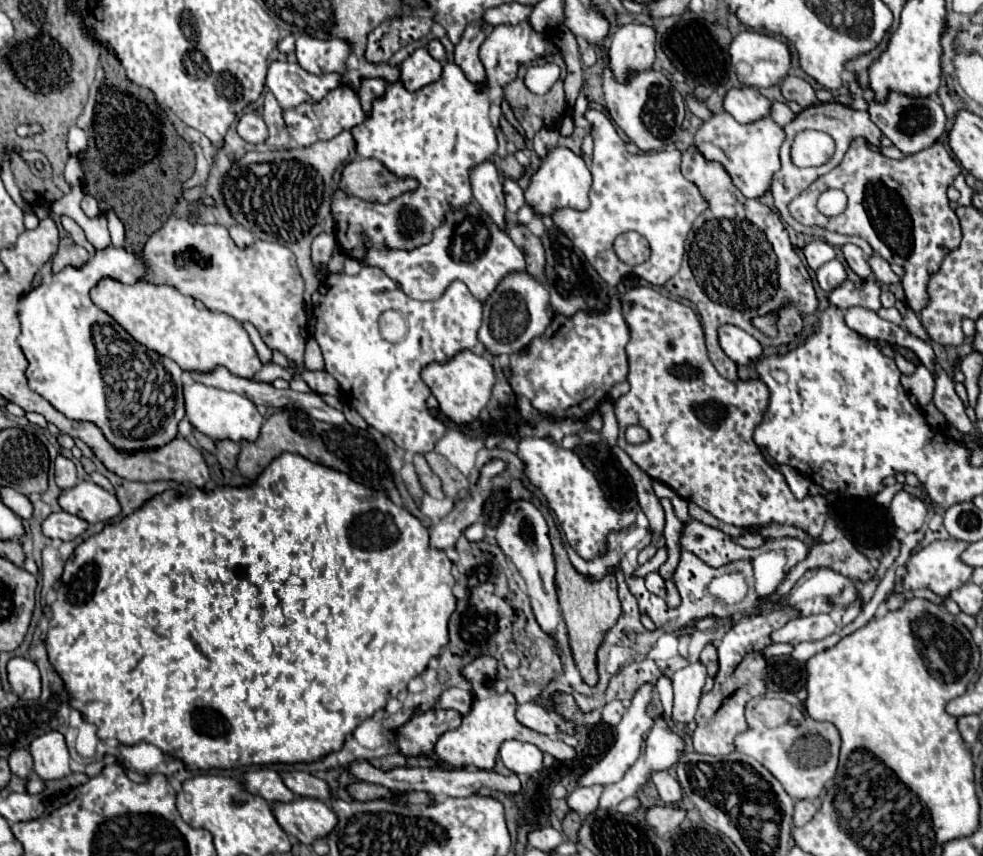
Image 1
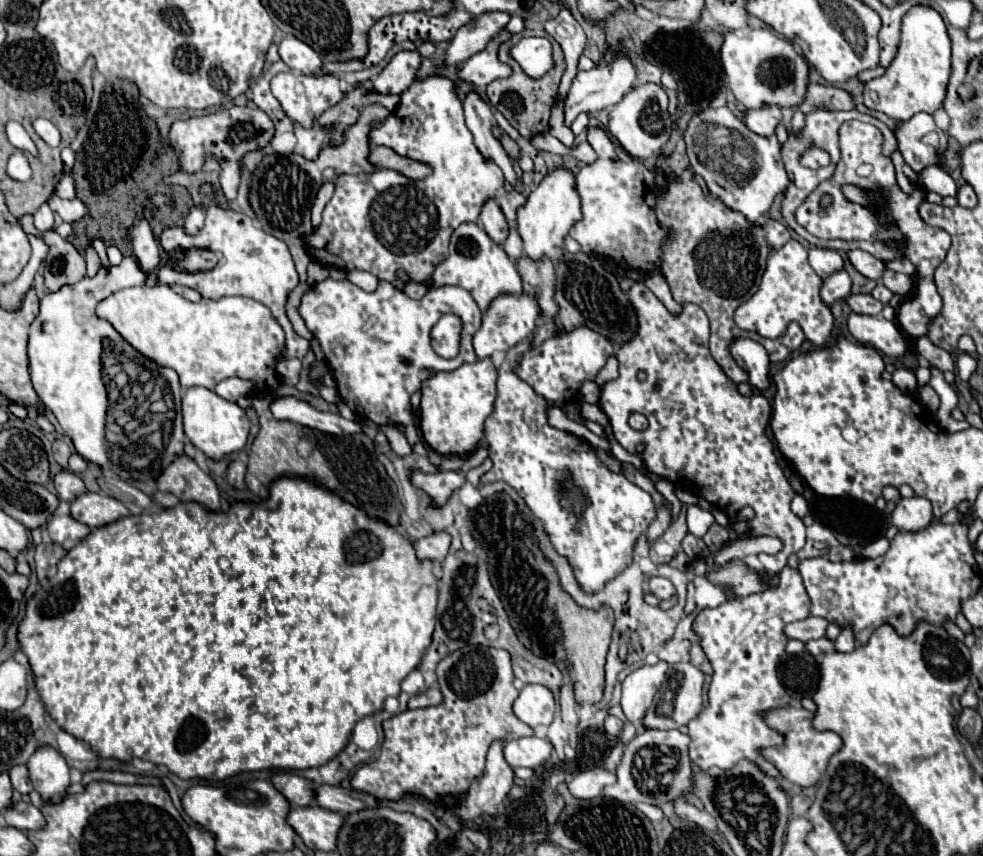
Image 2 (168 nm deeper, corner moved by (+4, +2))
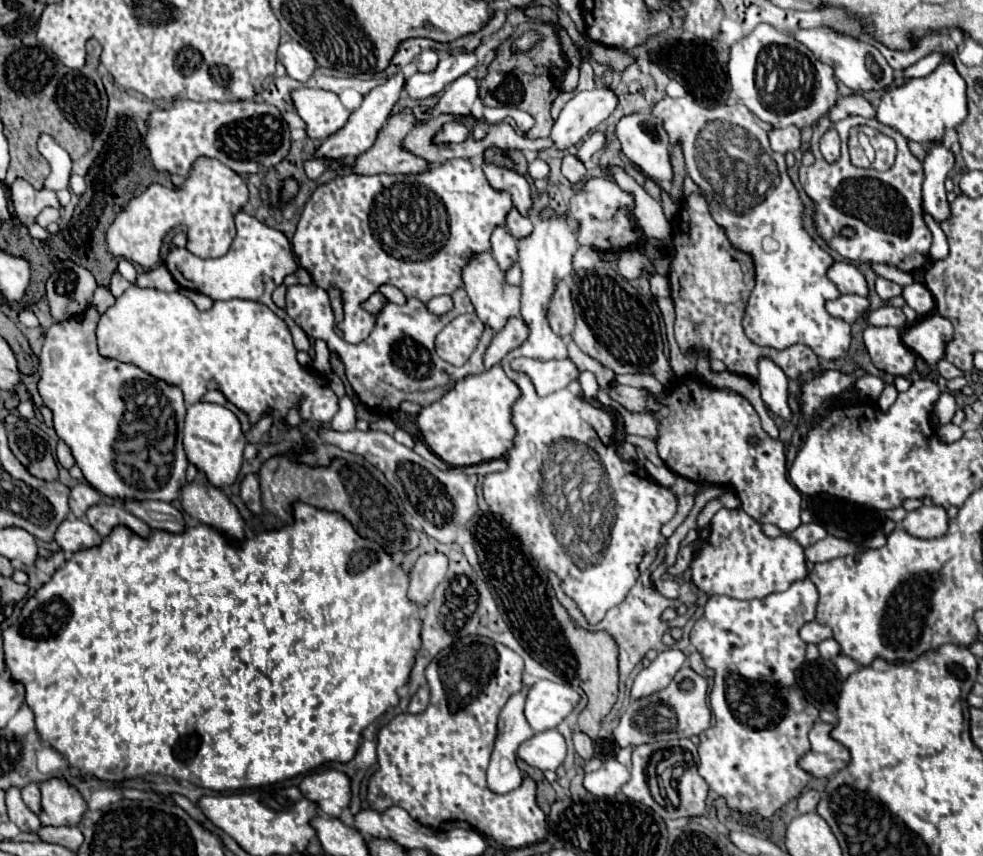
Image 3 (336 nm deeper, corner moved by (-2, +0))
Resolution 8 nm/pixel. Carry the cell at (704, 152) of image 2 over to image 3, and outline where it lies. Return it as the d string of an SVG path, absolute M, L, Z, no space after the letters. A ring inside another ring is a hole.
M731 89L725 106L699 106L699 102L690 94L684 98L667 96L655 104L653 114L663 120L671 144L675 144L677 140L683 144L689 176L705 194L715 222L719 222L727 230L733 246L747 250L755 260L757 284L749 296L743 316L745 334L759 346L787 348L795 342L801 342L809 346L819 358L843 358L851 344L851 328L845 320L833 318L825 310L825 302L839 296L839 290L835 290L835 284L827 278L827 266L831 266L833 258L825 250L821 250L817 242L803 230L801 198L791 178L787 176L785 158L781 154L775 154L771 146L767 146L764 122Z

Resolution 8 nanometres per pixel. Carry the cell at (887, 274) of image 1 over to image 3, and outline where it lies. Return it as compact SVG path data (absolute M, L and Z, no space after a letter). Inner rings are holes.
M913 282L909 286L903 286L903 294L905 302L919 314L919 316L927 316L931 310L935 310L935 300L931 298L931 292L919 284L919 282Z

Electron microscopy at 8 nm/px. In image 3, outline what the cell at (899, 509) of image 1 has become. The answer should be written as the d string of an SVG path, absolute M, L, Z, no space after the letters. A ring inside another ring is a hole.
M921 506L913 512L907 512L905 520L901 522L905 532L917 538L937 538L943 536L947 530L947 512L941 506Z

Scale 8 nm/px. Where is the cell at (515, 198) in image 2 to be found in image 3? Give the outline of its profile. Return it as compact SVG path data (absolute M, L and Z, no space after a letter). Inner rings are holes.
M511 208L511 212L507 214L507 222L505 222L507 230L515 236L515 238L523 238L527 234L531 234L533 230L533 222L529 216L523 216L517 208Z

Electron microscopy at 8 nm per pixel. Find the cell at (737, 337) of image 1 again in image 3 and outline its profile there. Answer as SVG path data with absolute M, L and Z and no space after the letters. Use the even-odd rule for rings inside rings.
M759 358L757 384L761 388L763 402L781 418L789 420L791 410L787 404L787 376L771 358Z

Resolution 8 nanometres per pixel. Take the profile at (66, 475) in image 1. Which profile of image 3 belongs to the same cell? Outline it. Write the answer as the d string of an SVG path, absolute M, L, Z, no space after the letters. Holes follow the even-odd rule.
M75 484L69 494L69 508L77 518L83 518L87 508L101 502L101 494L89 484Z

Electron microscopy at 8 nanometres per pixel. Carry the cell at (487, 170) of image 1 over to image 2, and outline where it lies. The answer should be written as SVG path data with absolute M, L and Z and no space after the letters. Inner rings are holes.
M495 200L485 202L481 210L481 226L495 244L503 244L505 238L509 236L509 224Z

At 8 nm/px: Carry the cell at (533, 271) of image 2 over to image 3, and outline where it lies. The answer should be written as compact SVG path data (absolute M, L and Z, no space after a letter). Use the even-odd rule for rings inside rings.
M565 280L559 282L559 286L555 288L555 292L551 296L547 320L553 320L551 322L551 328L555 328L555 332L559 336L569 336L571 330L573 330L573 326L575 326L571 292L569 292L569 286L567 286Z

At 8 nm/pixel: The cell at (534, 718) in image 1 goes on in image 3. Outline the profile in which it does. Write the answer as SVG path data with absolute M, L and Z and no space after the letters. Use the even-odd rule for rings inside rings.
M539 680L529 688L525 700L525 718L535 732L551 730L575 708L579 694L569 684Z

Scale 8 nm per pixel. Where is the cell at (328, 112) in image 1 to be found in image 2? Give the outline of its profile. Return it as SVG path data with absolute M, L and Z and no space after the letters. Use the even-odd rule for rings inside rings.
M315 122L311 130L301 128L299 124L295 124L295 136L297 136L297 146L295 146L295 154L307 158L307 160L317 160L323 144L327 142L327 132Z

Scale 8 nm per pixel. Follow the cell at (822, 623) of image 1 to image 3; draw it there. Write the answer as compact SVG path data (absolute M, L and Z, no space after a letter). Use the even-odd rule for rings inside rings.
M809 622L809 624L805 624L805 626L799 630L799 636L801 636L803 642L807 642L807 644L819 644L821 640L831 638L833 632L831 632L829 626L823 626L823 624L819 624L819 622Z

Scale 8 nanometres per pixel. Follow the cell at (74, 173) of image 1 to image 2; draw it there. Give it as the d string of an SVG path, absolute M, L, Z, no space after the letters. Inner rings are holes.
M65 174L65 176L59 180L59 184L57 184L57 188L55 188L55 194L57 194L59 198L75 198L75 184L73 184L73 176L71 176L71 174Z

